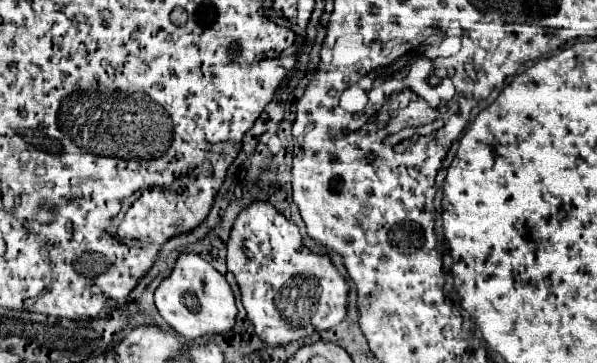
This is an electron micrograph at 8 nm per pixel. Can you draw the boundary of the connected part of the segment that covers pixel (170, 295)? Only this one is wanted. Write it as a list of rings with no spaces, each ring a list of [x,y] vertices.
[[[195,253],[179,257],[171,275],[157,287],[155,305],[161,317],[189,341],[205,335],[225,335],[233,329],[237,317],[235,297],[227,279]]]

